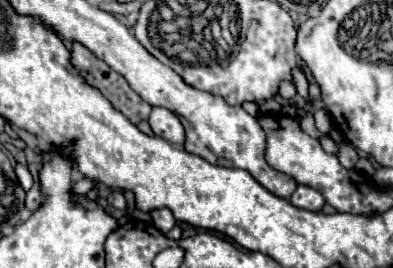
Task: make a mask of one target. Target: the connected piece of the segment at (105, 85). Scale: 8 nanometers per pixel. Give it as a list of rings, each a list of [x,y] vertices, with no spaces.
[[[76,42],[72,44],[72,64],[86,78],[86,82],[98,88],[130,122],[138,124],[148,118],[152,106],[144,102],[118,72],[108,68],[108,64]]]

